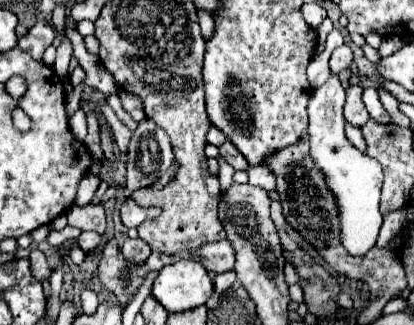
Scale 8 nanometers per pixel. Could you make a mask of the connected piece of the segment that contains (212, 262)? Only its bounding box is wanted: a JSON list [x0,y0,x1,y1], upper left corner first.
[200,240,236,274]

